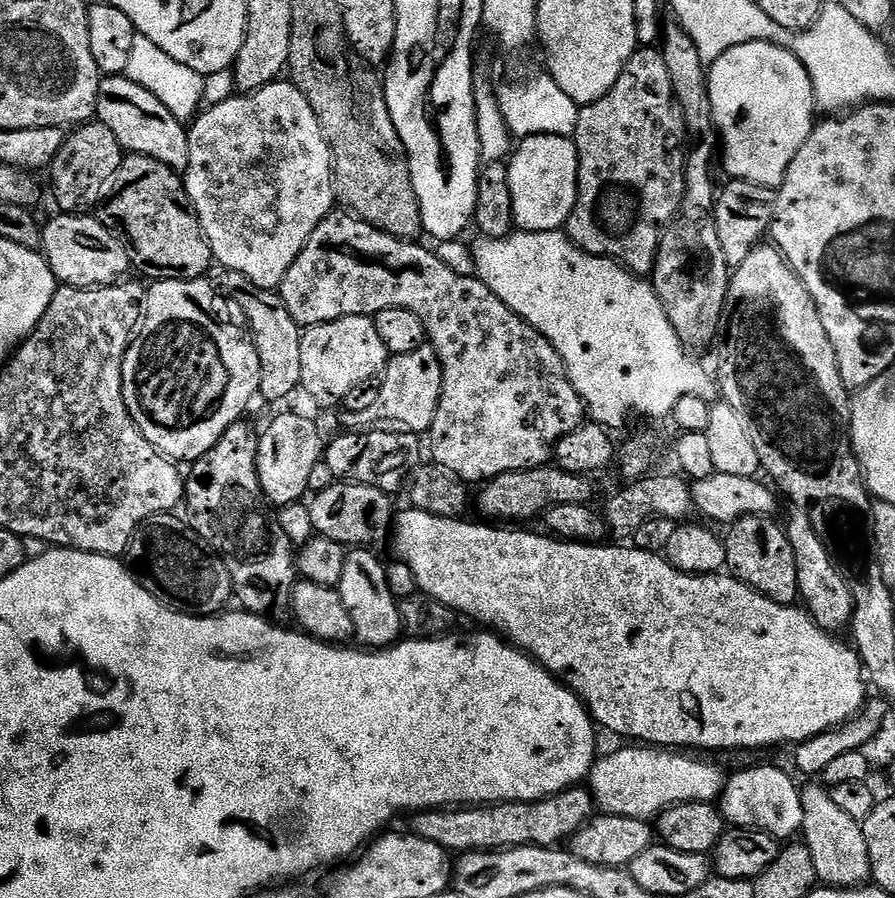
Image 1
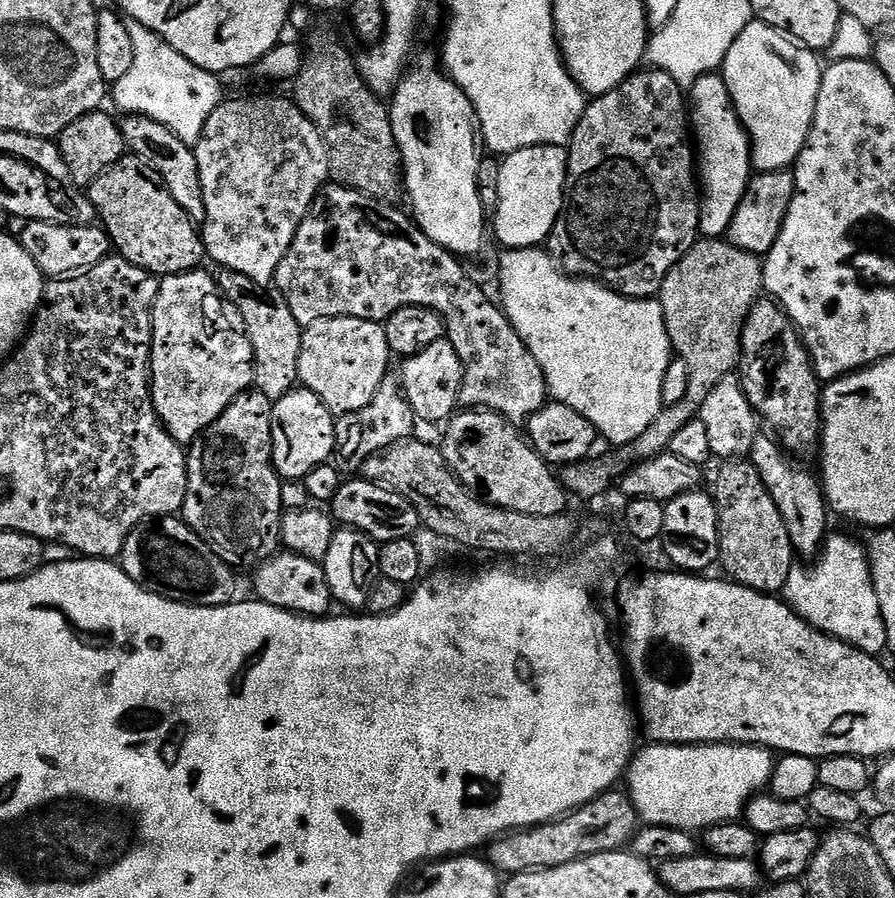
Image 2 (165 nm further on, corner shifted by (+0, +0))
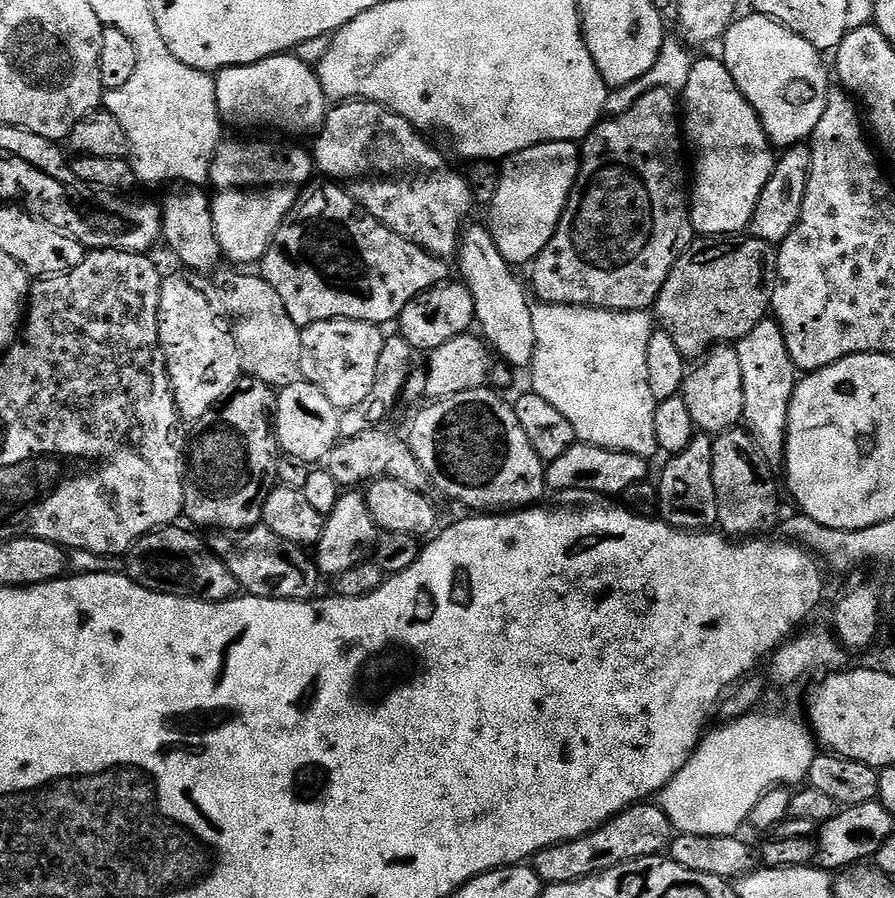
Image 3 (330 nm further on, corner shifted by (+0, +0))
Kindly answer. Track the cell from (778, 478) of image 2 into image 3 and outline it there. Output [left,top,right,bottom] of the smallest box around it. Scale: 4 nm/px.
[735,318,798,466]

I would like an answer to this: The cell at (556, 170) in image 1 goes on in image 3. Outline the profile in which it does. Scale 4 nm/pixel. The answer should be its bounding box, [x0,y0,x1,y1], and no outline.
[490,140,580,266]

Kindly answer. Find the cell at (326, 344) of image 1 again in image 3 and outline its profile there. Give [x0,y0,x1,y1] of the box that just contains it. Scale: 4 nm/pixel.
[300,320,385,410]

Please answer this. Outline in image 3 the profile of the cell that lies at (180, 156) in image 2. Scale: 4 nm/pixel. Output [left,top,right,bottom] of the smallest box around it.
[160,186,222,274]

